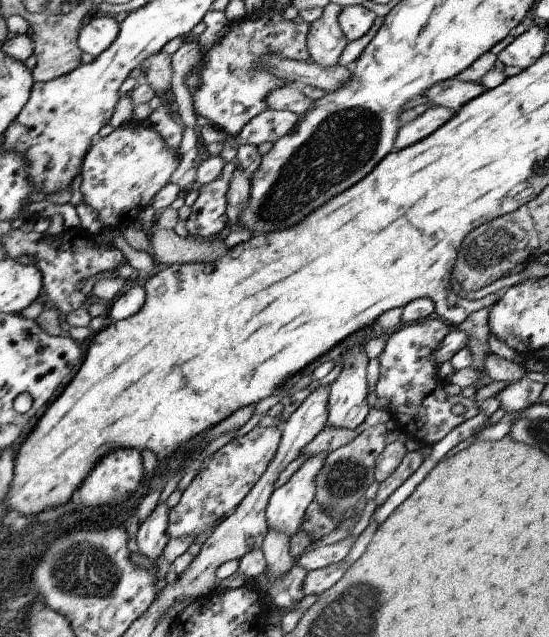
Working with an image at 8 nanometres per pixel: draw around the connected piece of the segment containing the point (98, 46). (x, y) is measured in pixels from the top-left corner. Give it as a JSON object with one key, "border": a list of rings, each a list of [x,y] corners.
{"border":[[[97,17],[80,31],[78,44],[82,52],[97,58],[119,35],[119,22],[113,17]]]}

